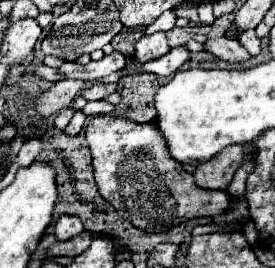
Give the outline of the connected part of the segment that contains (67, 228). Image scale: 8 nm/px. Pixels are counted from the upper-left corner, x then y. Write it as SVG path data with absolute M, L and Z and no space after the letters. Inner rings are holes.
M62 215L56 225L54 225L54 235L60 239L60 241L68 241L72 237L76 237L78 233L84 231L84 225L78 217L74 215Z

